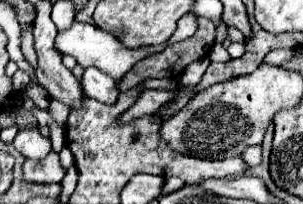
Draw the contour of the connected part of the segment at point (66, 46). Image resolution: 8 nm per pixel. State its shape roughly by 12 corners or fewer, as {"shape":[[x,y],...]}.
{"shape":[[74,22],[54,48],[82,68],[100,68],[118,82],[144,54],[164,44],[122,48],[94,24]]}

